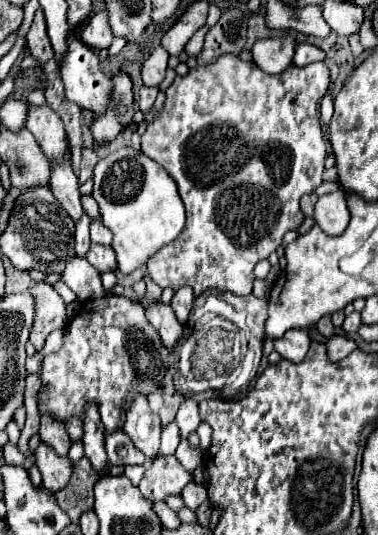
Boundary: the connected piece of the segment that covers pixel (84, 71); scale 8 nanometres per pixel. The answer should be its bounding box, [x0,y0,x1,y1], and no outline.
[60,29,112,113]

